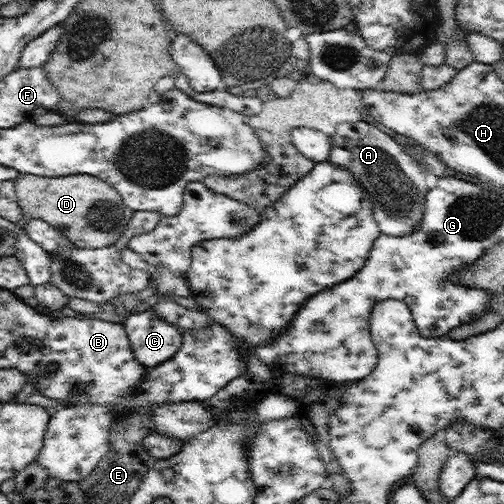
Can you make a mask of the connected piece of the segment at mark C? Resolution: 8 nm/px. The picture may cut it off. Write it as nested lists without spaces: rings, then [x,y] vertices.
[[[153,309],[130,314],[123,325],[134,356],[146,370],[172,360],[182,346],[183,334]]]

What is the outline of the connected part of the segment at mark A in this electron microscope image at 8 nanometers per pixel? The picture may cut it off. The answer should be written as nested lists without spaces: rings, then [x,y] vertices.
[[[356,121],[354,123],[342,123],[338,124],[334,134],[331,135],[332,139],[332,150],[330,151],[329,161],[335,164],[335,167],[344,167],[347,168],[347,171],[350,171],[352,175],[355,176],[356,182],[360,183],[362,187],[365,188],[366,192],[369,194],[369,198],[373,204],[373,215],[374,220],[378,223],[379,229],[381,233],[385,235],[392,236],[406,236],[410,234],[412,231],[417,229],[417,226],[421,223],[420,219],[422,218],[424,209],[425,209],[425,200],[427,196],[428,187],[426,186],[426,171],[423,166],[414,159],[414,157],[408,155],[400,144],[396,143],[392,136],[382,132],[376,126],[371,125],[366,121]]]

